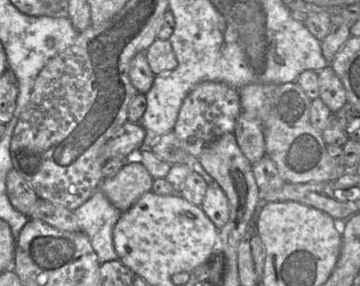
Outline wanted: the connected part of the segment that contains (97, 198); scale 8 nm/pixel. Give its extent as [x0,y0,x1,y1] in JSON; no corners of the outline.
[73,190,122,264]

